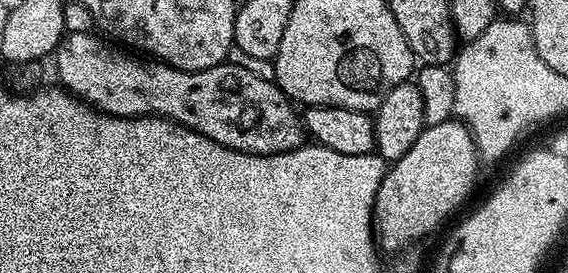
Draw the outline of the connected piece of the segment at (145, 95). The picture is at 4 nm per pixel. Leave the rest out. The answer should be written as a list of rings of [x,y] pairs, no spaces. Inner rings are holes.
[[[95,33],[67,35],[53,55],[55,67],[59,70],[58,82],[76,99],[82,99],[83,102],[91,104],[95,110],[104,111],[107,115],[116,115],[122,119],[138,119],[147,116],[169,119],[172,123],[180,123],[182,127],[188,127],[191,131],[217,141],[217,145],[225,145],[229,149],[237,149],[250,155],[280,155],[304,146],[305,128],[300,112],[296,104],[280,89],[278,83],[265,77],[257,77],[257,73],[226,61],[209,69],[182,71],[176,67],[170,67],[167,63],[148,61],[118,46],[110,47],[106,43],[108,42],[106,38],[103,40],[98,37],[103,38]]]

